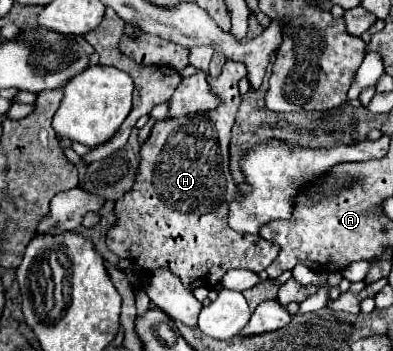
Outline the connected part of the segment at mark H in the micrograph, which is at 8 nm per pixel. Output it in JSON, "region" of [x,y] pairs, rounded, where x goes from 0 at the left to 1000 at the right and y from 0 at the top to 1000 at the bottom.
{"region":[[[578,174],[570,214],[539,219],[534,248],[565,282],[560,305],[529,322],[489,322],[458,339],[402,345],[356,425],[356,476],[341,510],[341,533],[295,573],[295,641],[275,658],[270,698],[305,738],[336,738],[356,766],[361,789],[377,789],[382,772],[402,761],[433,766],[473,823],[524,818],[545,823],[575,772],[585,766],[636,766],[672,772],[707,726],[707,698],[667,681],[662,670],[606,664],[580,641],[580,590],[590,573],[611,573],[611,538],[585,493],[585,373],[595,333],[613,293],[606,236],[626,214],[626,191],[611,177]]]}

